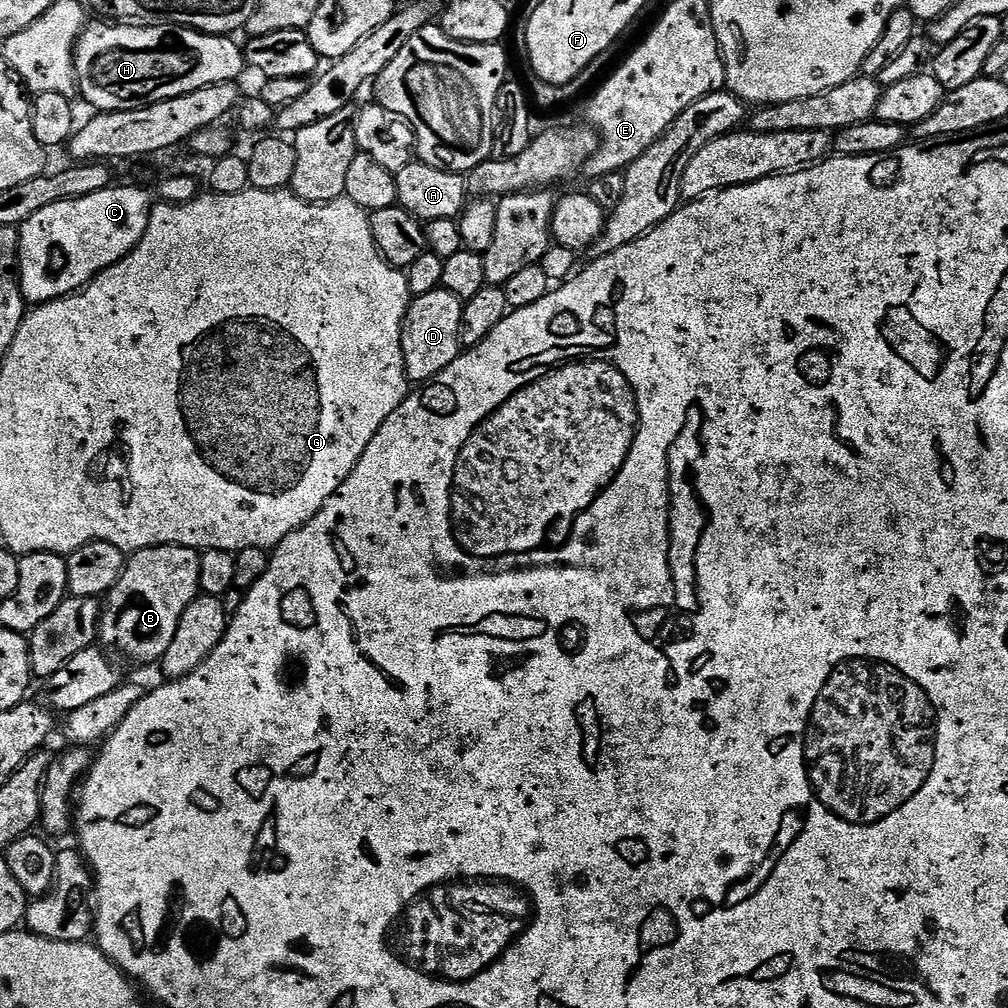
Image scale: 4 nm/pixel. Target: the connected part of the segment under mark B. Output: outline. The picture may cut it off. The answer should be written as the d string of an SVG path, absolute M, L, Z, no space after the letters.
M163 544L157 548L143 548L141 552L131 553L125 563L122 578L110 589L102 608L102 623L99 635L105 649L117 648L128 660L136 664L152 664L163 661L170 642L174 642L174 630L190 602L200 592L201 553L195 548L184 548L180 544Z

